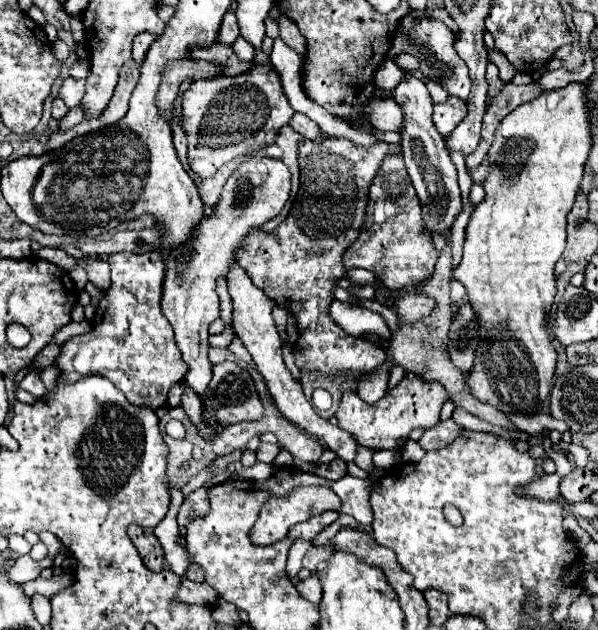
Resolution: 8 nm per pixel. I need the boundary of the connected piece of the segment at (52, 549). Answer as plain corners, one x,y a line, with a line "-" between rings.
42,532
39,537
43,543
46,543
48,555
56,555
62,550
61,542
52,533

